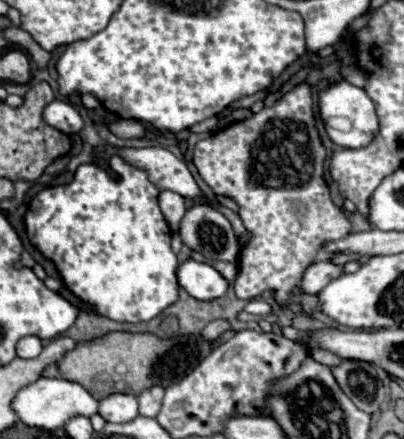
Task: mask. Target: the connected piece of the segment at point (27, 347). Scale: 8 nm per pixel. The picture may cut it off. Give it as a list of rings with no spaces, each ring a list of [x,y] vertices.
[[[24,336],[18,342],[16,352],[20,358],[34,358],[38,356],[38,352],[42,352],[42,340],[38,336]]]

